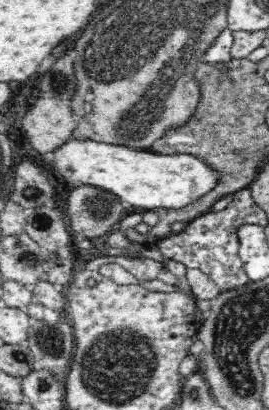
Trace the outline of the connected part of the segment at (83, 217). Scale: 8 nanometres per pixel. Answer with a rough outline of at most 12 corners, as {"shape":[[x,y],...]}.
{"shape":[[79,184],[67,211],[74,233],[90,239],[119,225],[125,203]]}

